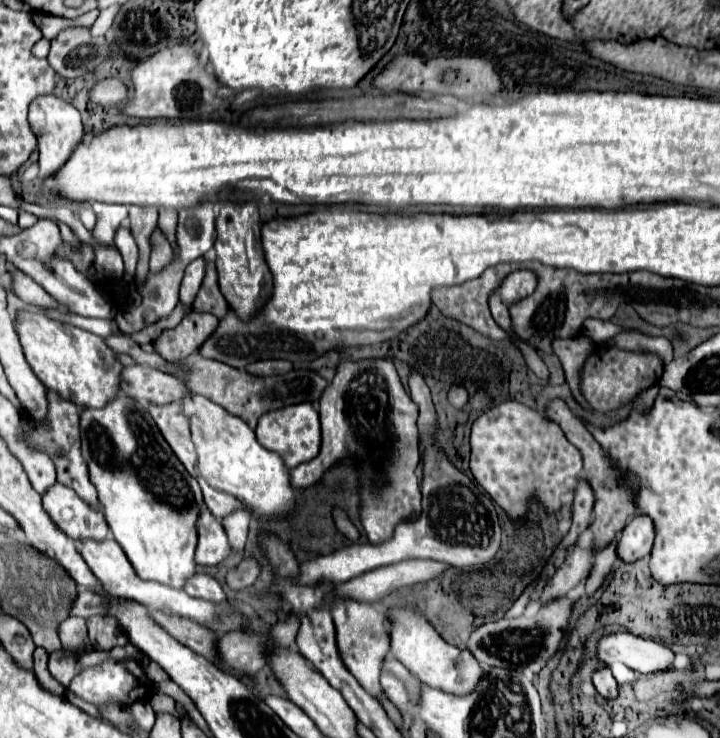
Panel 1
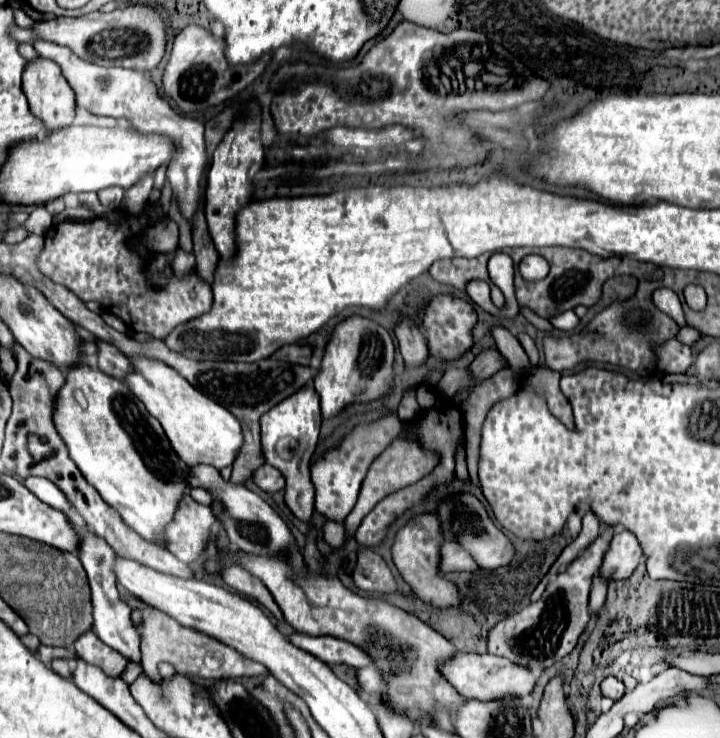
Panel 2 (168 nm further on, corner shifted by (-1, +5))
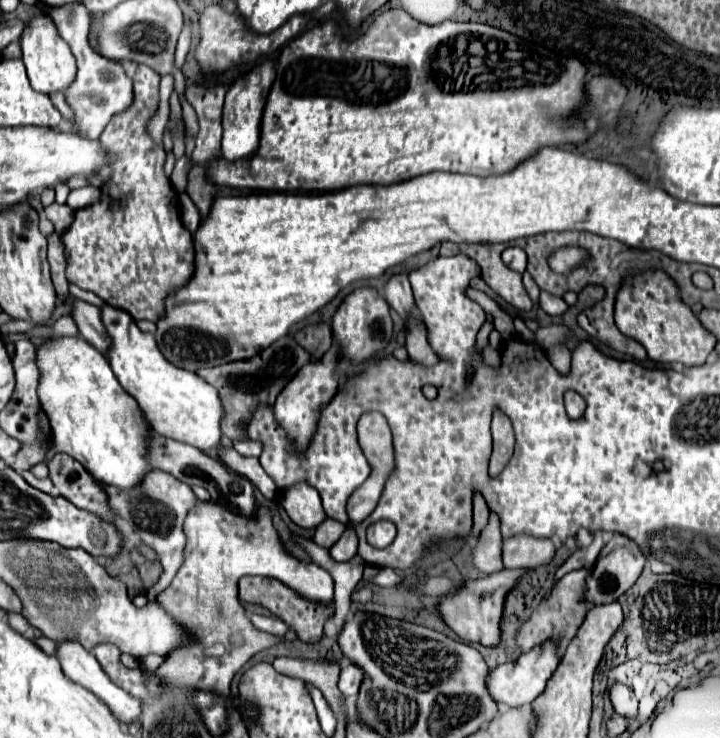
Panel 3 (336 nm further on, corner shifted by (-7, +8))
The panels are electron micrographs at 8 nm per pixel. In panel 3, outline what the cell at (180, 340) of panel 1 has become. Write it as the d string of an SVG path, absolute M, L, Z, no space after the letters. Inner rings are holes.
M120 61L130 77L134 79L134 107L120 115L114 115L112 121L102 131L100 139L106 147L114 147L122 159L112 167L112 181L102 189L102 197L88 209L78 209L74 213L74 223L66 233L62 233L64 255L66 255L66 279L68 283L78 285L80 289L96 293L108 305L124 309L132 319L142 321L160 321L166 315L166 297L180 287L186 287L194 277L194 243L192 235L184 229L178 211L178 193L164 175L166 153L162 147L156 147L146 133L146 121L158 107L158 83L160 75L146 65Z

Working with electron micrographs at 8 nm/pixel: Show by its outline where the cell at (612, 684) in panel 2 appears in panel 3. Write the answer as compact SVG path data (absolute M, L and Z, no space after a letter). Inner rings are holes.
M614 683L610 687L610 701L616 713L624 715L624 717L636 717L638 711L638 699L634 695L634 691L622 683Z

